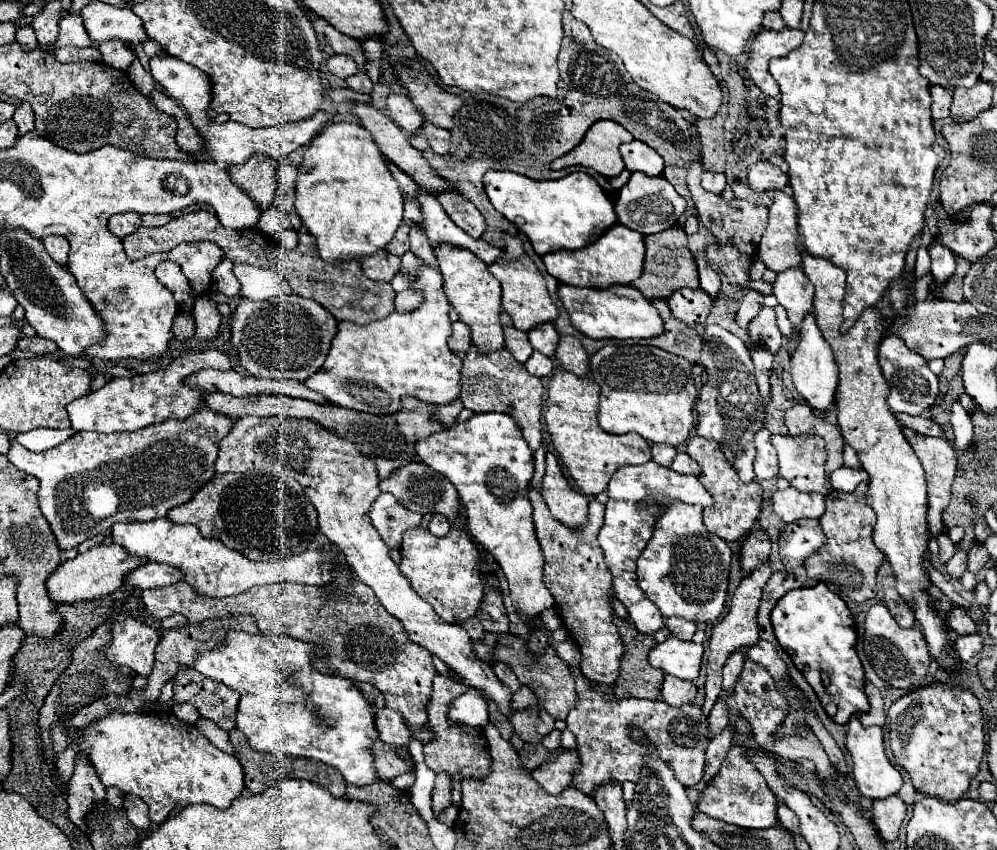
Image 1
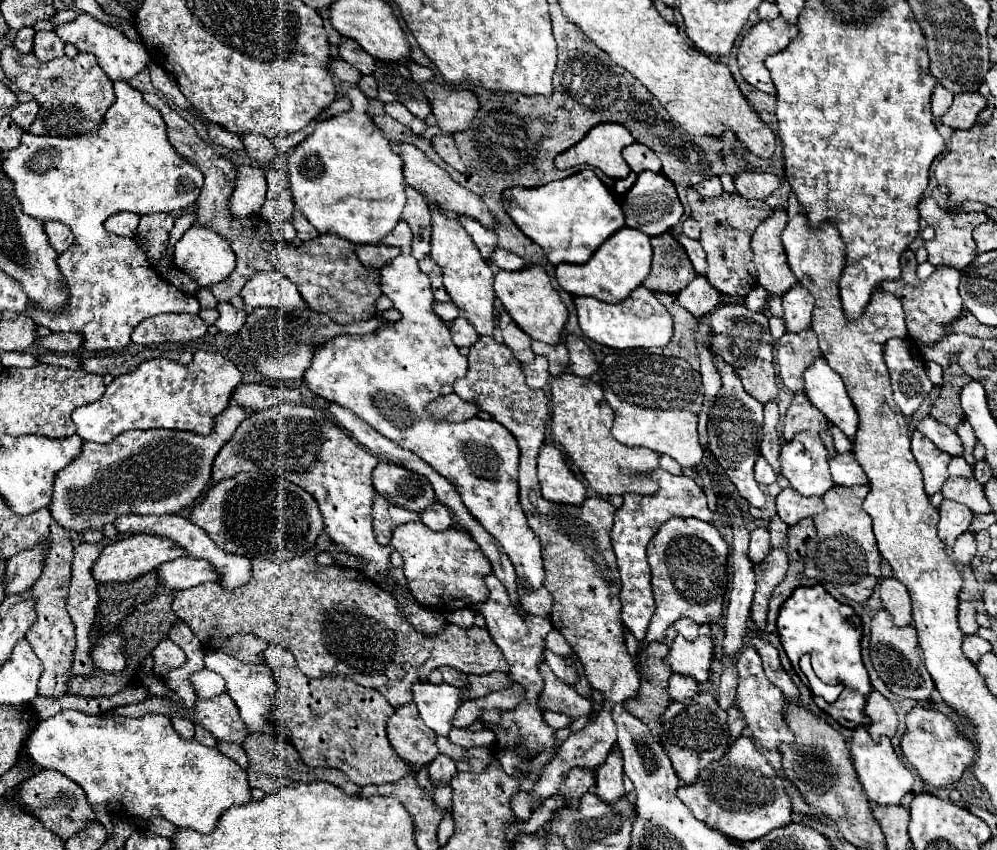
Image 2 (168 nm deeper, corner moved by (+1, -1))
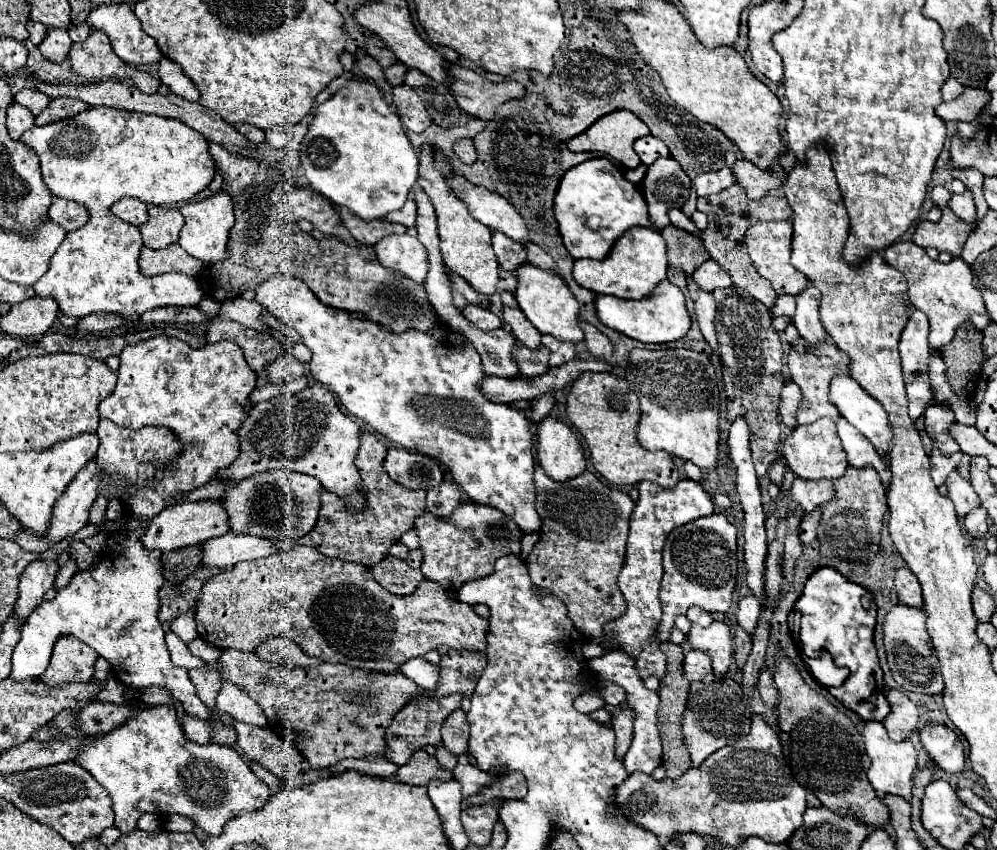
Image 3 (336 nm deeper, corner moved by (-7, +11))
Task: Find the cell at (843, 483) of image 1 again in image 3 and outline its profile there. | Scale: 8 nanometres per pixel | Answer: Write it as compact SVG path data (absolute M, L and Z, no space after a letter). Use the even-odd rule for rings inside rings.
M840 418L836 424L838 424L838 436L848 454L848 464L856 466L856 468L866 466L866 464L874 466L880 480L884 482L884 488L888 488L888 484L890 484L888 464L876 454L876 450L872 450L872 444L854 426L850 426L844 418Z

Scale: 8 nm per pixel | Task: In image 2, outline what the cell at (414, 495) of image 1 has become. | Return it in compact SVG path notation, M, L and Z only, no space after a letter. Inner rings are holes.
M380 462L372 470L372 480L380 496L404 510L424 512L432 502L436 502L434 490L426 476L410 472L392 462Z

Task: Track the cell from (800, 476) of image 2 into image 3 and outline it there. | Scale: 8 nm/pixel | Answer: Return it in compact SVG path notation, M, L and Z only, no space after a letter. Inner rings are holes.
M820 418L812 424L806 426L798 426L796 430L792 430L780 444L780 454L786 460L786 464L790 466L790 470L806 480L820 480L820 478L828 478L828 480L836 480L840 476L844 476L848 462L846 462L846 452L840 444L840 438L836 434L836 424L830 418Z

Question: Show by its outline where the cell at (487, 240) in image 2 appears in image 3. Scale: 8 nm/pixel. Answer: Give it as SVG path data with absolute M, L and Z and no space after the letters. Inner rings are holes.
M492 232L492 246L504 270L516 270L528 262L524 246L520 246L518 242L512 242L510 238L504 238L504 234Z

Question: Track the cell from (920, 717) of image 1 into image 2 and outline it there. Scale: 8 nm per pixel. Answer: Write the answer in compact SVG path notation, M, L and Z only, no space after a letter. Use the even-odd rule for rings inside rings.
M916 704L906 714L906 732L900 740L900 748L902 756L916 768L922 782L930 788L952 786L960 780L962 772L976 760L976 746L960 732L958 724L940 710L934 710L932 706L924 708L920 704Z

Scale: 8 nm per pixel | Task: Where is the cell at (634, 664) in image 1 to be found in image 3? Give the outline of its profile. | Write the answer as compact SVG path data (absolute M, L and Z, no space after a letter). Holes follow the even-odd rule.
M662 642L660 644L662 652L668 656L668 674L666 678L662 678L660 684L660 714L658 714L658 730L660 730L660 738L662 738L662 766L666 768L668 778L678 778L682 776L688 768L692 768L692 760L690 754L684 746L684 738L682 738L682 714L686 710L686 700L688 700L688 690L690 690L690 682L684 678L682 672L682 660L684 660L684 652L682 646L672 644L672 642Z

